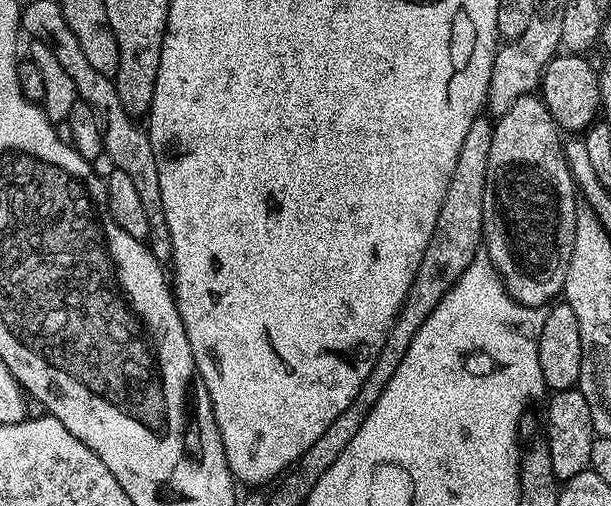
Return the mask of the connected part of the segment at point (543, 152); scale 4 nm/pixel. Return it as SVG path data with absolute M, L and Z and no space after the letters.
M537 94L520 97L520 101L515 101L508 113L497 116L494 123L492 149L488 152L488 177L484 189L484 255L498 270L506 292L517 303L529 307L543 308L553 304L563 294L568 261L572 261L572 245L576 241L576 217L580 201L576 196L574 177L569 171L569 161L565 159L563 142L557 121Z

